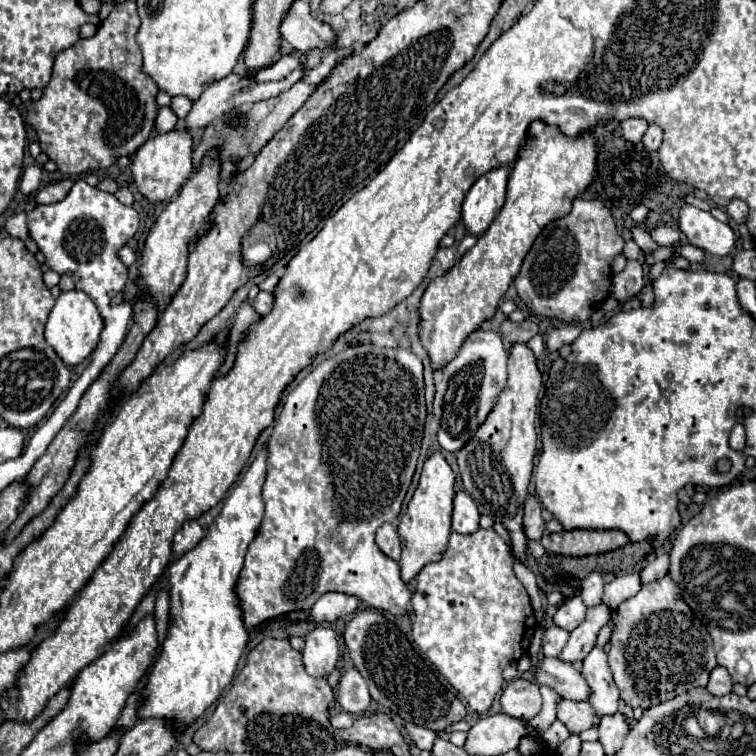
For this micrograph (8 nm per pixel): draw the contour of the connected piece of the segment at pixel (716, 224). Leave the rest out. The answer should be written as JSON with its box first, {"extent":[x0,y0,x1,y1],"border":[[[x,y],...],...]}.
{"extent":[679,204,735,256],"border":[[[683,204],[679,210],[679,230],[687,236],[689,244],[713,256],[727,256],[735,246],[735,234],[729,224],[689,204]]]}

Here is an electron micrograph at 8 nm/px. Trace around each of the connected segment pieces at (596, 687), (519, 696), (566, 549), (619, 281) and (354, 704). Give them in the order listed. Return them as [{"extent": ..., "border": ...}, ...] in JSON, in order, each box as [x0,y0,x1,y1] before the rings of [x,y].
[{"extent":[583,646,619,716],"border":[[[595,646],[583,660],[583,678],[589,686],[589,702],[599,716],[611,716],[617,712],[619,690],[607,668],[607,656],[603,648]]]},{"extent":[499,678,541,720],"border":[[[517,678],[507,682],[499,696],[501,712],[517,718],[531,720],[541,710],[541,694],[539,686],[535,682],[529,682],[525,678]]]},{"extent":[541,530,629,558],"border":[[[571,530],[545,534],[541,538],[545,552],[573,558],[611,552],[625,546],[627,542],[629,542],[627,534],[619,530]]]},{"extent":[611,260,643,302],"border":[[[627,260],[627,266],[623,272],[613,276],[611,296],[615,296],[619,302],[625,302],[631,296],[637,296],[643,288],[643,266],[637,260]]]},{"extent":[337,668,371,716],"border":[[[349,668],[343,672],[339,690],[337,690],[337,700],[343,706],[343,710],[355,716],[369,710],[371,696],[367,690],[367,682],[363,680],[363,676],[359,676],[359,672],[355,672],[355,668]]]}]

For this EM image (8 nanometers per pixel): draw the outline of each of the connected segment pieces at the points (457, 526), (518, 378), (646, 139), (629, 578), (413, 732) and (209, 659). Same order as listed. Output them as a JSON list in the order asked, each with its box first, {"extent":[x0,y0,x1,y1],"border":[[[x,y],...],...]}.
[{"extent":[453,490,479,534],"border":[[[457,490],[455,508],[453,508],[453,532],[457,534],[473,534],[479,530],[479,508],[475,500],[465,492]]]},{"extent":[457,342,541,562],"border":[[[515,342],[509,350],[509,378],[503,392],[497,396],[497,402],[493,410],[487,414],[485,422],[475,430],[471,440],[457,450],[457,464],[463,480],[463,488],[479,502],[481,508],[489,508],[489,512],[503,522],[503,526],[511,532],[513,552],[519,556],[521,562],[527,562],[525,550],[527,550],[527,536],[523,536],[523,502],[527,498],[527,486],[533,470],[533,458],[535,458],[535,418],[537,418],[537,404],[539,404],[539,392],[541,392],[541,372],[537,368],[535,354],[527,348],[527,344]]]},{"extent":[641,124,663,152],"border":[[[651,124],[651,126],[647,128],[647,132],[645,132],[645,136],[643,136],[641,142],[643,142],[645,150],[649,150],[649,152],[659,150],[659,146],[661,146],[661,142],[663,142],[663,130],[661,130],[659,126]]]},{"extent":[603,570,643,610],"border":[[[635,570],[632,574],[619,574],[611,584],[605,586],[603,602],[615,610],[623,600],[635,596],[641,590],[641,586],[643,584],[639,570]]]},{"extent":[403,722,437,750],"border":[[[405,722],[403,728],[405,728],[405,732],[409,734],[409,738],[415,742],[415,746],[417,746],[419,750],[431,750],[431,744],[433,744],[433,740],[435,740],[435,736],[437,736],[433,730],[421,728],[421,726],[411,724],[411,722]]]},{"extent":[137,446,267,724],"border":[[[267,446],[259,452],[241,482],[223,502],[221,514],[209,534],[181,560],[169,566],[171,612],[163,652],[141,692],[137,716],[169,718],[177,724],[193,724],[233,680],[237,662],[247,644],[241,602],[235,586],[243,568],[245,552],[263,520],[263,480],[267,468]]]}]

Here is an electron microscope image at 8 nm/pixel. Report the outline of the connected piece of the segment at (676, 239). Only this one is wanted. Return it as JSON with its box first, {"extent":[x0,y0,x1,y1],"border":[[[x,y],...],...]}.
{"extent":[651,226,683,246],"border":[[[667,226],[657,228],[655,232],[651,232],[651,236],[653,236],[653,240],[655,240],[657,244],[661,244],[661,246],[681,244],[681,238],[683,238],[679,230],[675,230],[675,228],[667,228]]]}

